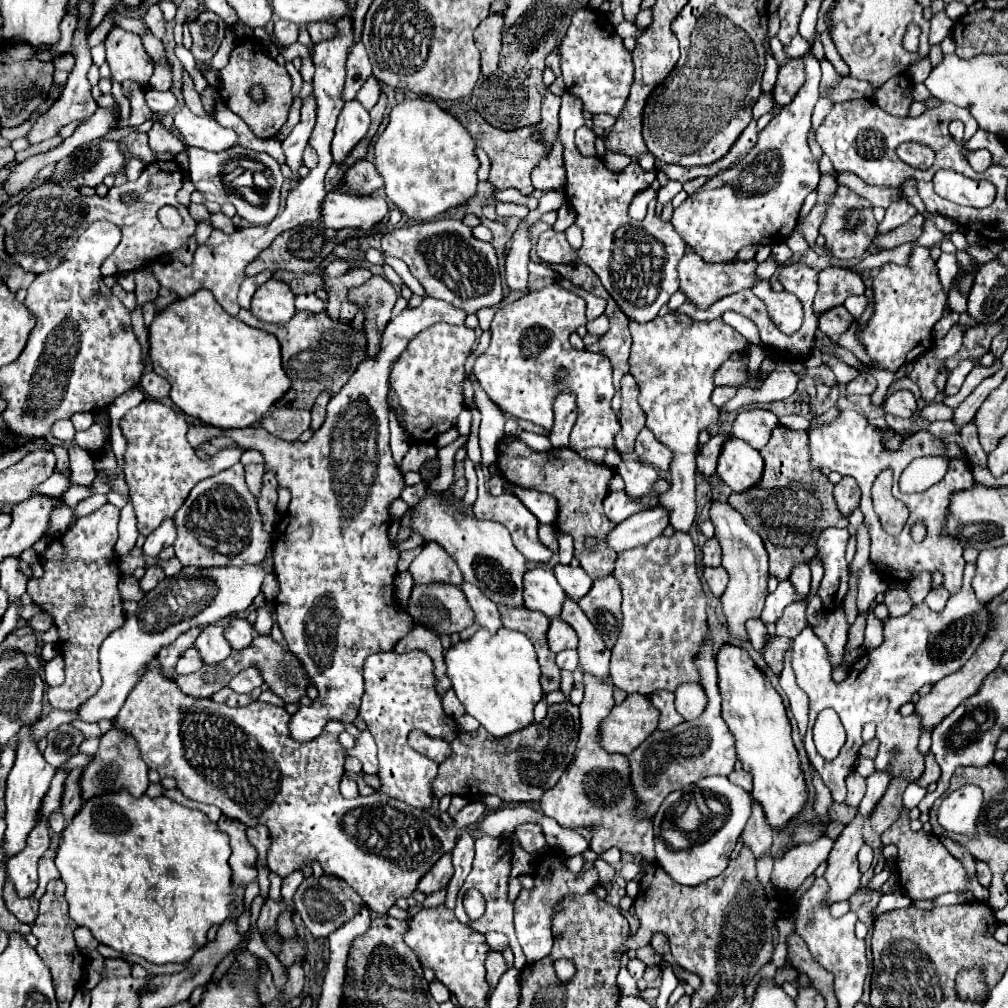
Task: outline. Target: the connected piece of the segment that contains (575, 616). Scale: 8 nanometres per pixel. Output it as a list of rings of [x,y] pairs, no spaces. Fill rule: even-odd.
[[[568,598],[564,602],[560,618],[568,622],[580,638],[578,656],[580,656],[580,666],[584,668],[584,672],[596,678],[608,678],[610,676],[610,650],[604,646],[602,638],[598,636],[590,620],[584,616],[584,612],[580,612],[580,606]]]

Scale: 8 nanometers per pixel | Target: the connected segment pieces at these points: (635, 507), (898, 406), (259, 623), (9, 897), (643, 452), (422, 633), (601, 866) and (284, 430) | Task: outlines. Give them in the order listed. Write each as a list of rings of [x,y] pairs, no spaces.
[[[624,490],[618,492],[610,492],[604,498],[604,514],[614,522],[620,524],[622,520],[630,518],[636,512],[642,512],[644,504],[636,504],[636,500],[632,500]]]
[[[898,390],[884,402],[884,412],[900,416],[900,418],[912,418],[918,412],[916,398],[910,390]]]
[[[266,602],[264,606],[258,608],[258,618],[256,618],[254,630],[258,634],[270,634],[272,624],[274,624],[274,606],[270,602]]]
[[[8,880],[8,884],[4,886],[4,902],[6,902],[6,908],[24,924],[32,924],[38,916],[38,900],[34,896],[30,898],[18,898],[16,896],[16,890],[12,888],[12,882]]]
[[[644,428],[636,438],[636,454],[642,462],[646,462],[662,472],[668,472],[670,462],[672,462],[672,450],[666,448],[664,444],[660,444],[648,428]]]
[[[416,624],[412,628],[412,632],[408,632],[408,636],[404,636],[404,640],[400,640],[400,644],[396,644],[396,652],[408,652],[408,650],[424,650],[432,662],[434,662],[434,676],[436,676],[436,692],[440,692],[440,696],[444,696],[450,690],[450,680],[446,676],[446,668],[444,668],[444,648],[442,642],[438,638],[436,632],[422,628],[422,624]]]
[[[600,858],[594,862],[594,866],[596,866],[598,874],[600,874],[600,882],[602,884],[610,884],[612,878],[614,878],[614,868],[610,864],[606,864],[604,860],[600,860]]]
[[[274,408],[272,414],[262,418],[262,428],[280,440],[298,440],[298,436],[308,430],[310,412],[296,408]]]

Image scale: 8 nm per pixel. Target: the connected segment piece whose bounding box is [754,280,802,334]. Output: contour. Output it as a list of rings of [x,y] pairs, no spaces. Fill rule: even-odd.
[[[762,280],[760,284],[754,286],[754,294],[760,300],[764,300],[772,320],[776,322],[776,326],[782,332],[794,334],[802,326],[802,304],[796,296],[792,296],[785,290],[774,292],[770,282],[766,282],[766,280]]]

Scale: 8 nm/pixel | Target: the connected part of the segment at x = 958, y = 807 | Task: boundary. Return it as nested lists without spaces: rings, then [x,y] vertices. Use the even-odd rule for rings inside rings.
[[[962,786],[944,798],[938,810],[938,822],[948,832],[974,836],[982,805],[983,792],[978,786]]]

